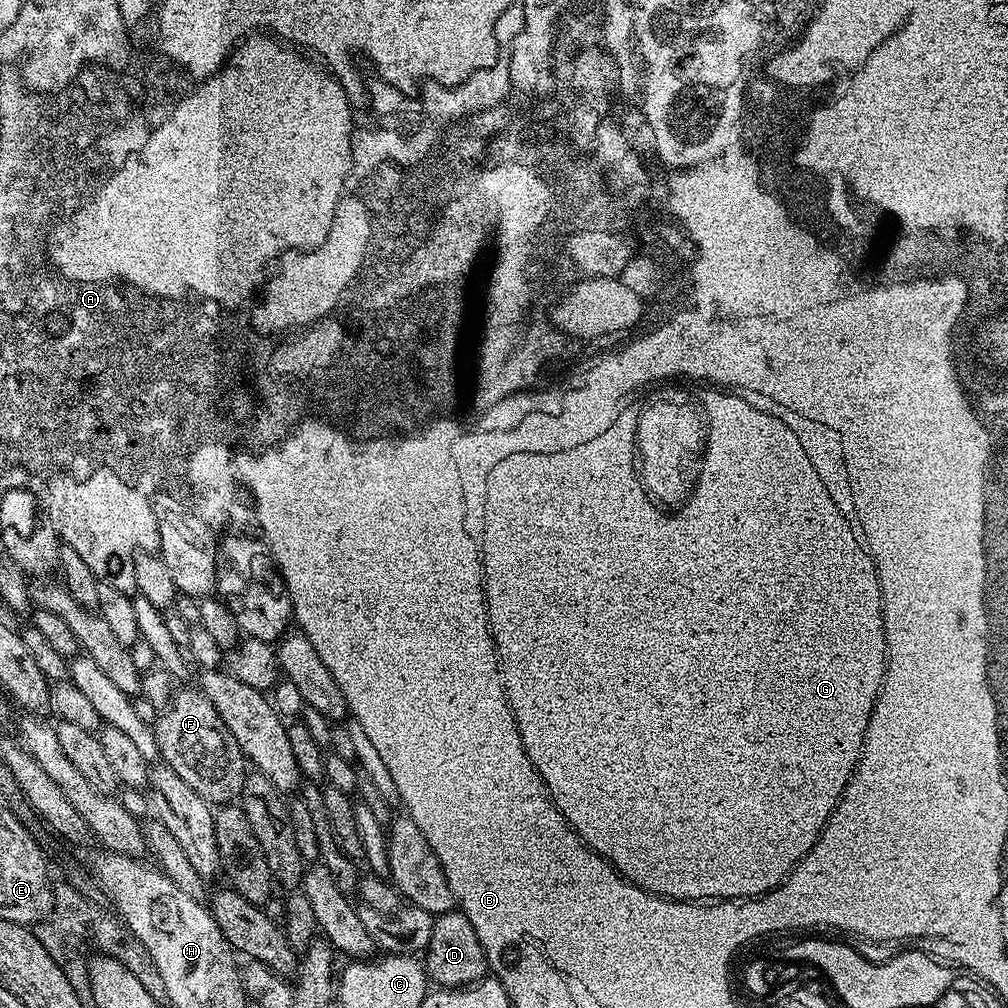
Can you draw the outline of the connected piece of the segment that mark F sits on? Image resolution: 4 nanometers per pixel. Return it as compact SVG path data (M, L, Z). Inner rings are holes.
M194 688L177 691L152 727L158 755L165 767L174 770L203 801L220 808L235 803L243 795L248 762L232 732L203 692Z

